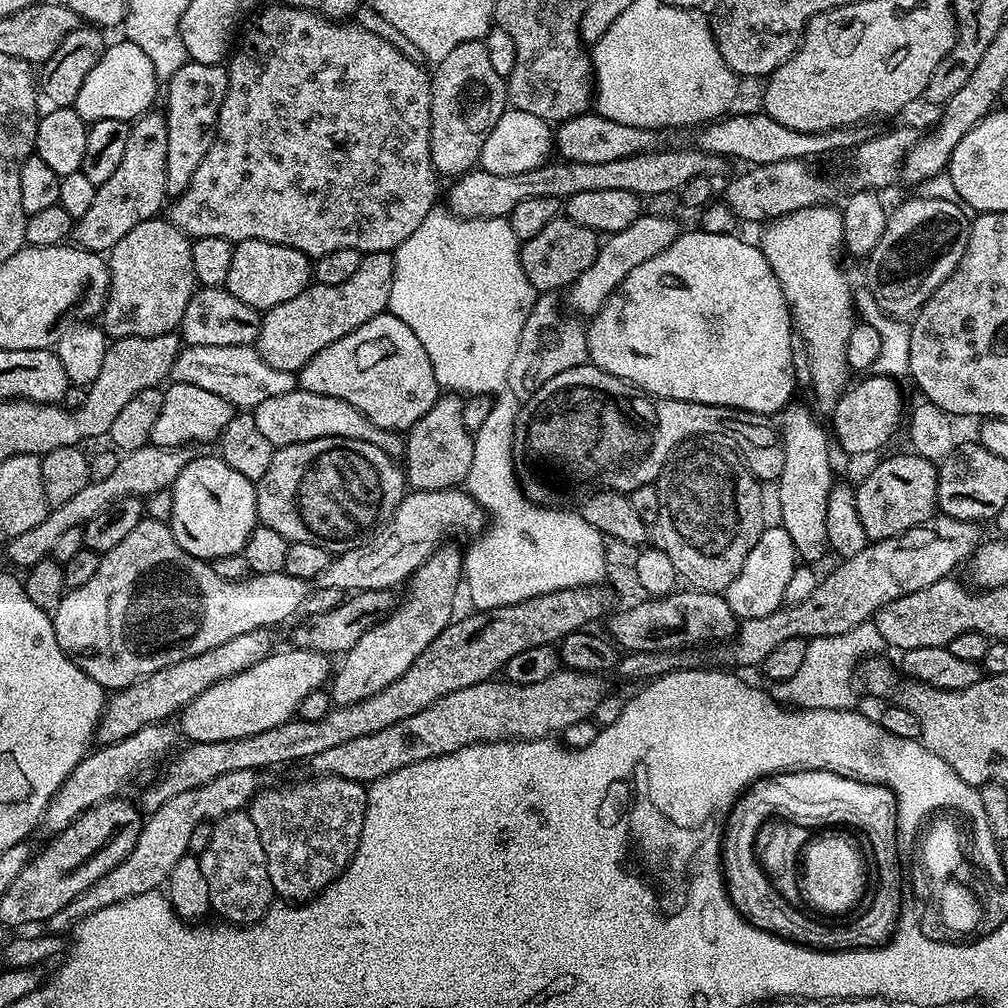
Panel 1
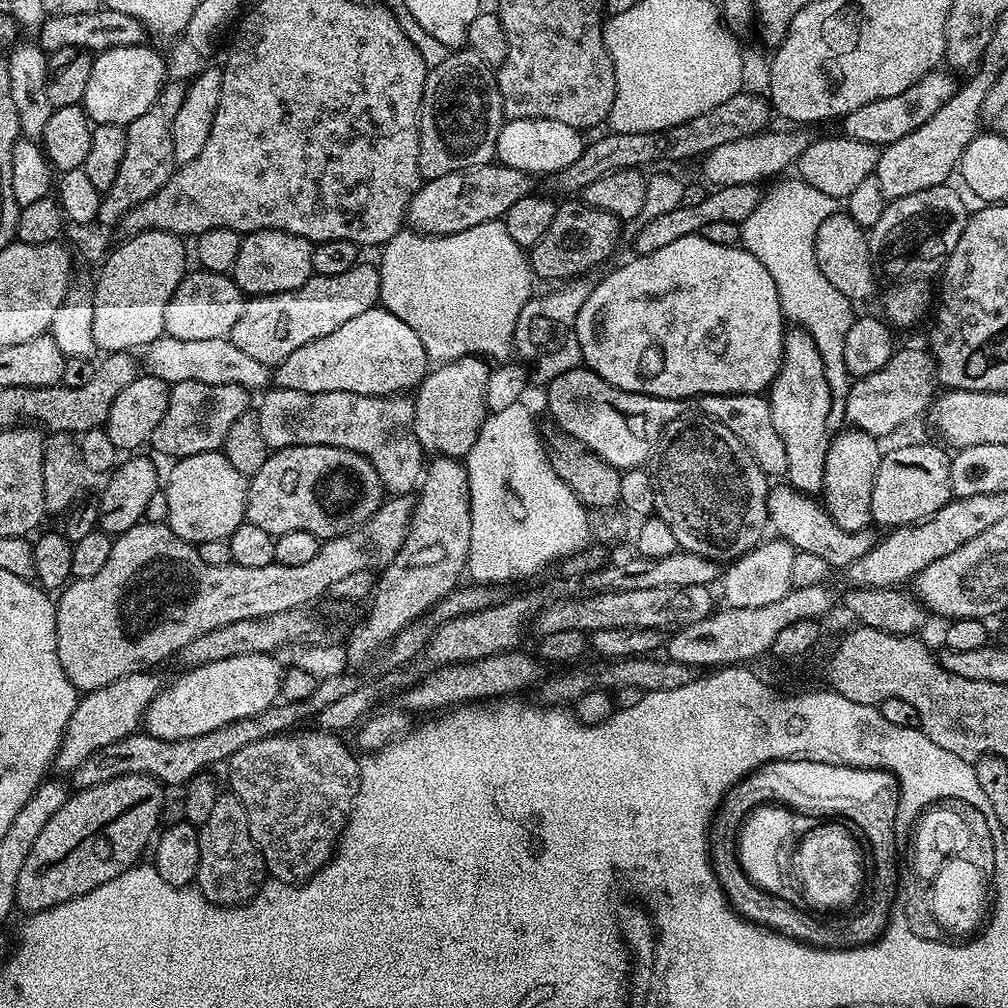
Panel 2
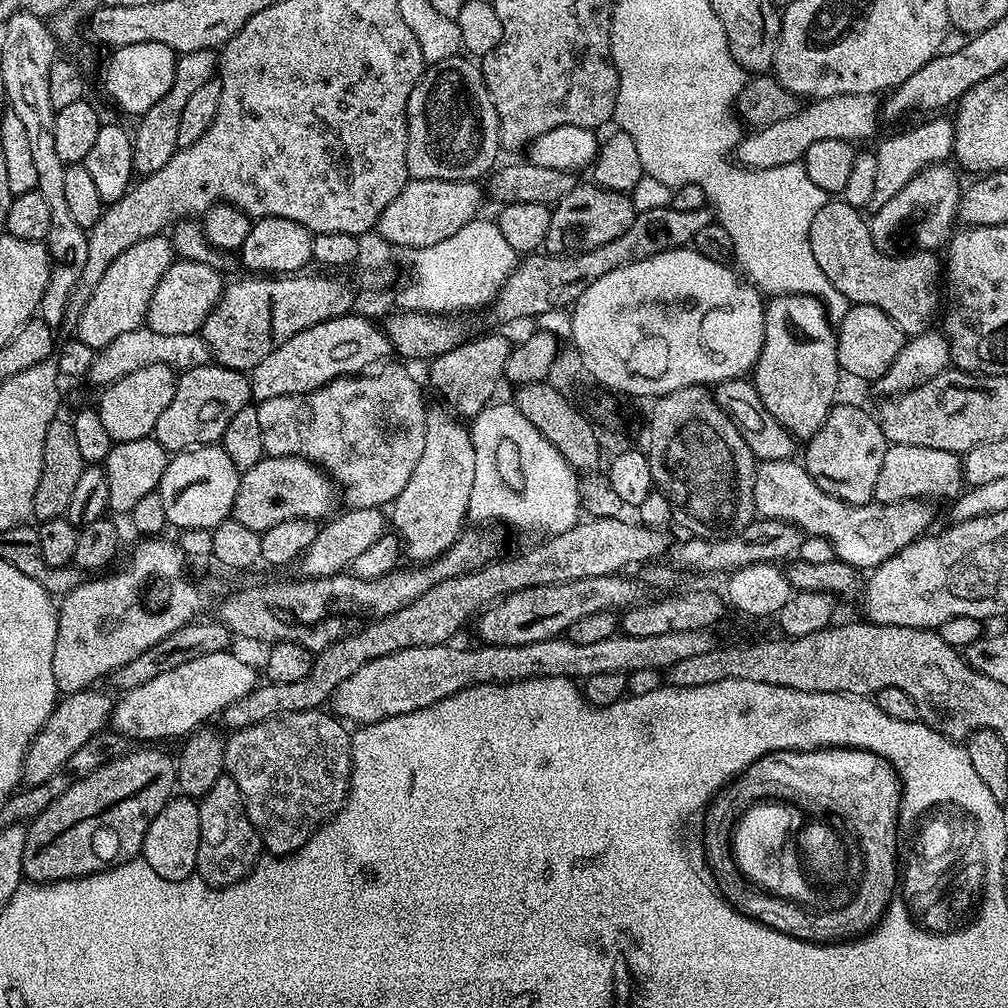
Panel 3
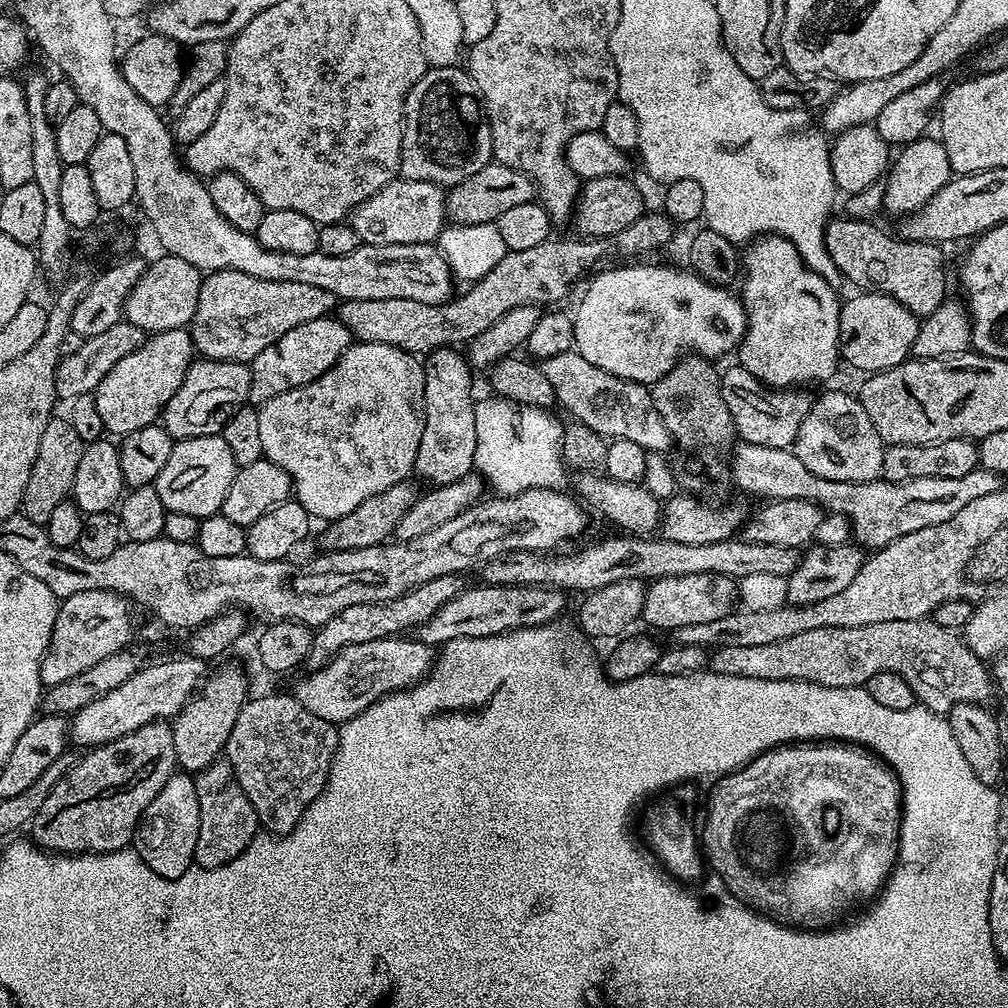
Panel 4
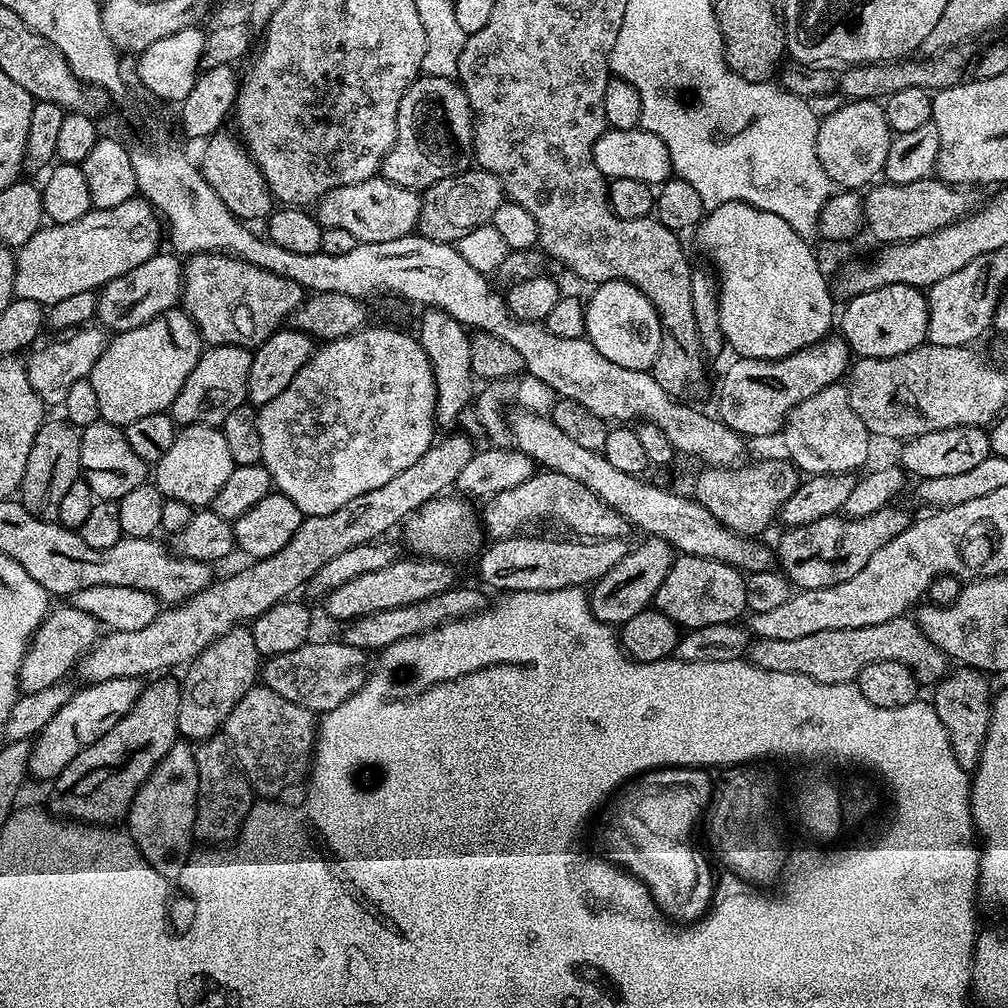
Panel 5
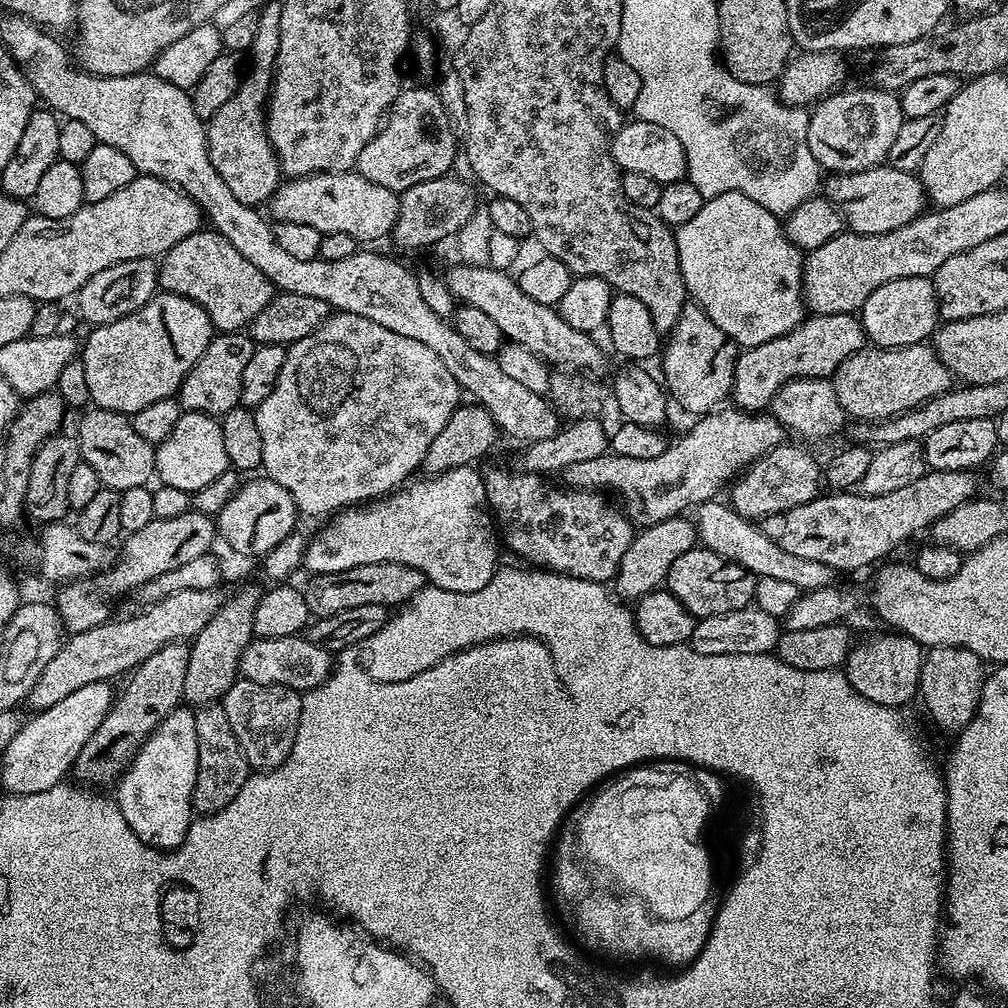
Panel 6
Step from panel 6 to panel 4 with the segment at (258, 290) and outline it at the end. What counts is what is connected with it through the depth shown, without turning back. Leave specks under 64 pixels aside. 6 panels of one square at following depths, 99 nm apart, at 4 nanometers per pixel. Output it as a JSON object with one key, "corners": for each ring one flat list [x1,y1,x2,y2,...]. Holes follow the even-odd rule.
{"corners":[[229,268,209,272,201,279,198,306,190,325,192,347,206,360,229,360,248,364,258,358,258,354,262,354,266,346,278,342,278,338,282,338,286,330,294,330,294,326,302,326,302,322,329,315,337,304,336,297,330,294,330,290,322,290,322,286,305,286,303,282,266,282,262,278,254,278,250,274,242,274]]}

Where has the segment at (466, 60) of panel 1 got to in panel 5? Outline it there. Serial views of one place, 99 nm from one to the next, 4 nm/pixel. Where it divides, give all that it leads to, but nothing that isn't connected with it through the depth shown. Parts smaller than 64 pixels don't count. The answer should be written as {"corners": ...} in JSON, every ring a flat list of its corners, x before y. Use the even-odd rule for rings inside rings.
{"corners":[[421,74,417,76,413,84,408,87,408,93,404,95,402,102,398,106,398,126,396,127,396,137,394,138,394,146,386,154,386,158,382,165,383,179,394,182,398,186,406,186,407,188,423,190,429,188,434,182,442,182,442,178,450,178,451,176,457,176,460,172,467,172,474,164,474,153,472,151,472,147,474,146,475,133,476,126,472,115,472,107,466,98,463,86,450,77,434,77]]}

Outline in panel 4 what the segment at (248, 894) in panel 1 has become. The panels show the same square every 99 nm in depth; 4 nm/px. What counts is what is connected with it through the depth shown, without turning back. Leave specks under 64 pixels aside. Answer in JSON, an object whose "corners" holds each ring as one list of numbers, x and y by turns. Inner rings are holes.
{"corners":[[219,758,203,772,195,773,196,789,198,790,198,846,196,847,195,863,201,868,217,868,233,864,239,860,240,855,250,846,252,839,257,836,260,820,256,817,254,806,250,798,246,798,246,790,236,781,236,771,227,758]]}

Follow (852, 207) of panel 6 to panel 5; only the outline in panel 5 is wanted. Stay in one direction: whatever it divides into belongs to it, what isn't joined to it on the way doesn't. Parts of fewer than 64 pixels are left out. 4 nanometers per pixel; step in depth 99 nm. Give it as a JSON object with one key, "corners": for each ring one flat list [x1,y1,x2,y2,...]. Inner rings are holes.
{"corners":[[929,178,905,184,889,184,876,182,867,189,864,196,864,219,867,231,880,240,881,245,901,244,914,238,922,238,926,234,934,234,934,230,942,230,942,226,950,226,954,221,967,216,978,204,975,191,965,191,963,187,945,184,939,178]]}

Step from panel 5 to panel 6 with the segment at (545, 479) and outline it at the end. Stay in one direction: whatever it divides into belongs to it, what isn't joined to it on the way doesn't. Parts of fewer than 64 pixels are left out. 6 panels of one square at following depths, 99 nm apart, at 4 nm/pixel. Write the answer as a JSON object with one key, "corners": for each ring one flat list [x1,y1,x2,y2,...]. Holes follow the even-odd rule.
{"corners":[[735,406,713,410,699,417,695,423,696,425,685,436,673,439,666,451,658,454,658,458,622,458,615,454,605,454,598,458,590,458,590,462,574,462,574,466,564,468,563,483,569,488,585,490,613,488,620,495,619,503,622,505,624,515,633,525,647,526,671,516,679,516,688,510,684,508,691,509,708,500,717,499,716,491,719,488,727,489,744,469,749,468,755,460,762,458,771,448,778,447,786,440,786,429,772,415,746,412]]}

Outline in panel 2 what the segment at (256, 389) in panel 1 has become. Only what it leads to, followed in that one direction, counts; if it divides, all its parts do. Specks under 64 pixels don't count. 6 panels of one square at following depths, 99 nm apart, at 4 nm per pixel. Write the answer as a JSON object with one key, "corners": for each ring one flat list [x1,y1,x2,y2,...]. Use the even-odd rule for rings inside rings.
{"corners":[[159,336,154,342,145,344,142,349,142,368,147,375,162,378,170,386,178,382,210,382,214,386,237,384,249,390,264,390,270,384,269,365,254,362,250,354,238,350,230,338,174,338]]}

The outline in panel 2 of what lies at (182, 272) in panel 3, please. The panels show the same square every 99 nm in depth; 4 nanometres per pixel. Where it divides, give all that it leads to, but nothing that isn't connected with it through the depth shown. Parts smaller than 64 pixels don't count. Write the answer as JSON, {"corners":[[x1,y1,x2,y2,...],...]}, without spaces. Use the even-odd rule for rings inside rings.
{"corners":[[197,269,189,271,182,278,178,290,166,306,164,330,174,338,226,338,231,335,235,322,241,317,246,303,245,293,232,280,231,275,222,272]]}

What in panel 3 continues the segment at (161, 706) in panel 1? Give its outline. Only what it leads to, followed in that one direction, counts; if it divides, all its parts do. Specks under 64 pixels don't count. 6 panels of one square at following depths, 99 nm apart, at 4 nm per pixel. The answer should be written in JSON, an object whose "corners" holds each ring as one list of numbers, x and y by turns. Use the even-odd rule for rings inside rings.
{"corners":[[96,691,69,692,57,699,56,709,50,714,50,718,46,718,42,730,38,730,24,755,22,780,25,785,41,784,46,778,54,778,54,774,63,772,66,758,70,758,70,754,75,754,83,744,90,742,90,738,109,727,114,711,113,697]]}

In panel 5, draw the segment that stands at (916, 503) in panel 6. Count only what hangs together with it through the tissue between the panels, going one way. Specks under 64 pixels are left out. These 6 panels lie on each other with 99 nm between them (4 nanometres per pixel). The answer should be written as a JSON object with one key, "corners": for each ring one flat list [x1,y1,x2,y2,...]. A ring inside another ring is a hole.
{"corners":[[887,506,868,517,856,519,849,519,844,514,826,516,801,528,787,529,780,540,780,552,778,548,779,567,800,590,838,586,838,582,854,578,854,574,858,574,858,570,862,570,862,566,866,566,866,562,870,562,886,542,898,538,898,534,908,528,910,516,894,507]]}

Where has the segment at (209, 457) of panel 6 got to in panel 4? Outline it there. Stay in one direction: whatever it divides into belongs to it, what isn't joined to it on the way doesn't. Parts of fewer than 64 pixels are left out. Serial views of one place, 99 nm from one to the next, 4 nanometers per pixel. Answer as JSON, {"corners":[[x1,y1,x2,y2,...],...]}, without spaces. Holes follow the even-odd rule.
{"corners":[[223,435,186,438,173,443,170,459,166,461,166,466,162,466,162,474,158,474,154,487,167,512,201,518,214,516,226,499,226,490,230,490,236,470,234,454,230,454,230,446,226,446]]}

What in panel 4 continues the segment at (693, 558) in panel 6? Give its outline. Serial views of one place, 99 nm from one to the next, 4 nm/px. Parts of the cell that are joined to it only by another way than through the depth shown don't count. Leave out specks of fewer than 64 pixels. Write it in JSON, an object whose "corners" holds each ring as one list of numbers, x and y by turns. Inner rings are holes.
{"corners":[[682,574,663,576,651,581,644,589,643,623,652,628,671,630,678,626,695,626,701,622,715,622,737,611,738,584,722,574]]}

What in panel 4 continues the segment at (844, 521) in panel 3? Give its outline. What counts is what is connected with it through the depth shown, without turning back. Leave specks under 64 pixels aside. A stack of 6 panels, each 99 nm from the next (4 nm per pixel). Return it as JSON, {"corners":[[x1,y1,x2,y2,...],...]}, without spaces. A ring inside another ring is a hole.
{"corners":[[740,442,731,449,730,455,730,472,732,468,732,478,742,491,765,496,763,499,768,502,786,498,809,500,820,505,825,513,844,515,851,524,855,543,868,550,884,548,906,534,914,534,914,530,926,530,926,526,947,522,970,502,985,494,994,494,1002,487,1002,477,997,472,979,466,970,474,962,474,962,478,914,478,897,484,877,478,859,484,818,478,802,466,795,451,787,448]]}

